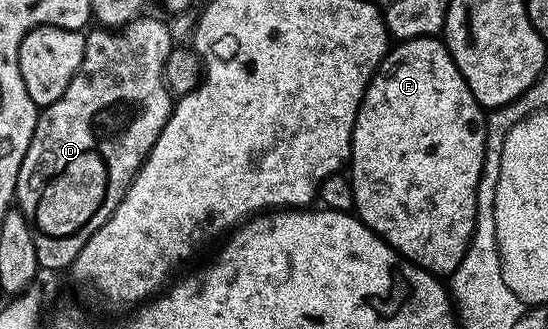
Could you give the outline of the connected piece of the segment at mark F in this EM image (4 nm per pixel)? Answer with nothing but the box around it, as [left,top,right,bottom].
[351,37,487,276]

